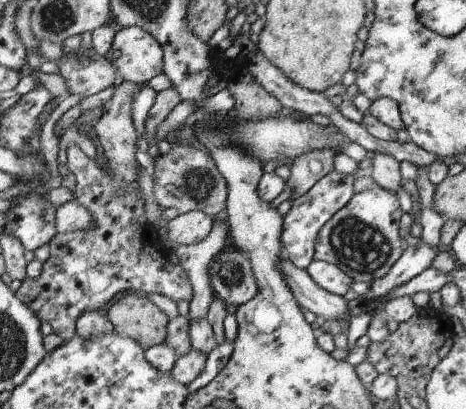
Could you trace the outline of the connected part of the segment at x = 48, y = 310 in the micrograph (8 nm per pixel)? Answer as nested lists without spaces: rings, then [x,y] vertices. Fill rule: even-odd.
[[[119,81],[116,86],[114,97],[106,105],[106,113],[94,125],[94,131],[108,160],[109,172],[103,172],[95,159],[86,156],[78,142],[72,142],[67,149],[65,170],[76,176],[77,183],[74,200],[90,210],[93,225],[88,229],[58,232],[49,243],[50,257],[46,261],[45,272],[38,279],[28,277],[17,292],[18,297],[38,313],[42,321],[48,321],[54,332],[65,341],[77,335],[77,321],[84,311],[98,312],[120,291],[137,291],[141,295],[159,293],[176,303],[180,299],[190,302],[193,296],[193,286],[181,261],[172,249],[168,251],[168,247],[162,247],[158,226],[152,227],[153,223],[148,221],[144,212],[145,200],[138,186],[141,165],[135,156],[138,141],[132,123],[132,95],[142,89],[142,85]]]

